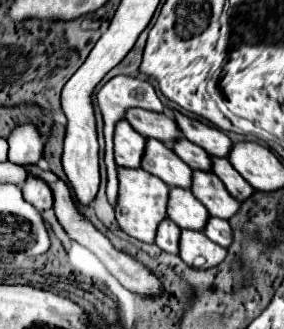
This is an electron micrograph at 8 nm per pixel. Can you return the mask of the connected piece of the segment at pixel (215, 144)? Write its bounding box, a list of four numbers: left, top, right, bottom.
[173,111,233,157]

